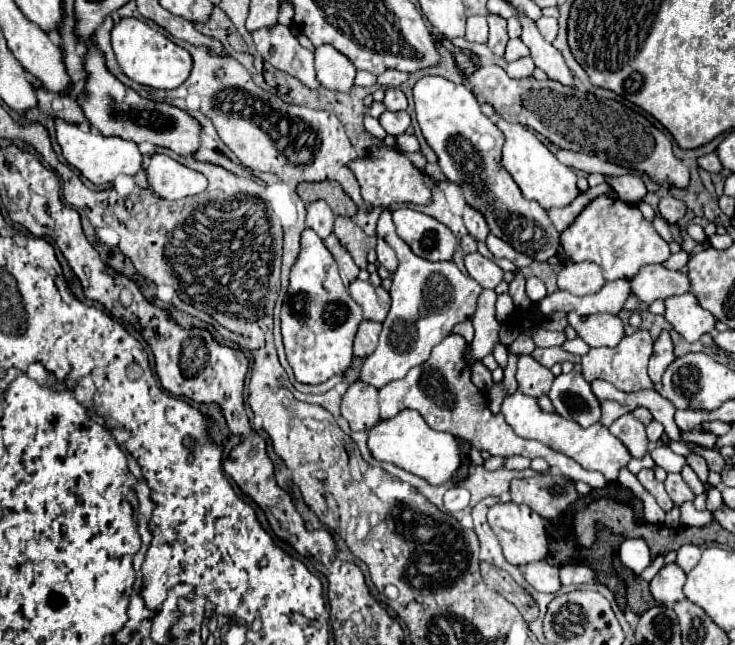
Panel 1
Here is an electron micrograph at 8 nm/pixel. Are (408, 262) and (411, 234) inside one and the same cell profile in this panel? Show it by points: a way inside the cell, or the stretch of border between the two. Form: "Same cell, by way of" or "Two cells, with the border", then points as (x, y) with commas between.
Two cells, with the border (392, 209), (392, 220), (397, 235), (409, 245), (415, 255), (434, 262), (451, 260)

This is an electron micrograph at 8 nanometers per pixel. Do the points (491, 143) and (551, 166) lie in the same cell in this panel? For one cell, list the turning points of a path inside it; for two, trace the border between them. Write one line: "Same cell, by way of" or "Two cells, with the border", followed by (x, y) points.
Two cells, with the border (495, 119), (497, 127), (505, 136), (505, 142), (501, 151), (501, 167), (513, 177), (513, 181), (519, 186), (525, 199), (536, 201), (546, 210)

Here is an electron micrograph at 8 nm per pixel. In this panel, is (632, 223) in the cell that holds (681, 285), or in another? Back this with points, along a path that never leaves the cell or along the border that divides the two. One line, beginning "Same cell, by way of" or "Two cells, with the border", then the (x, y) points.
Two cells, with the border (630, 280), (633, 279), (633, 277), (635, 277), (635, 275), (637, 275), (637, 273), (639, 273), (639, 271), (645, 265), (663, 264)

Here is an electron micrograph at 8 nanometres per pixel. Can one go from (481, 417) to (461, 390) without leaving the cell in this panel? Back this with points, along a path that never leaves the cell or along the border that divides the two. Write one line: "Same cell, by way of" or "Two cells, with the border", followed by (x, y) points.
Same cell, by way of (468, 406)

